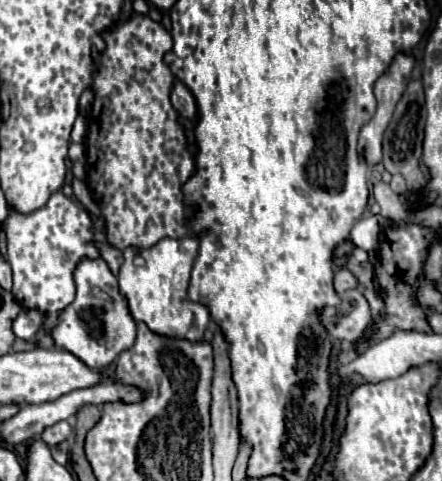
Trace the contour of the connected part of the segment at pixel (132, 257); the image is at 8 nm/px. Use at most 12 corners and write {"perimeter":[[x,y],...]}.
{"perimeter":[[199,238],[127,248],[119,290],[159,336],[201,342],[187,298]]}

